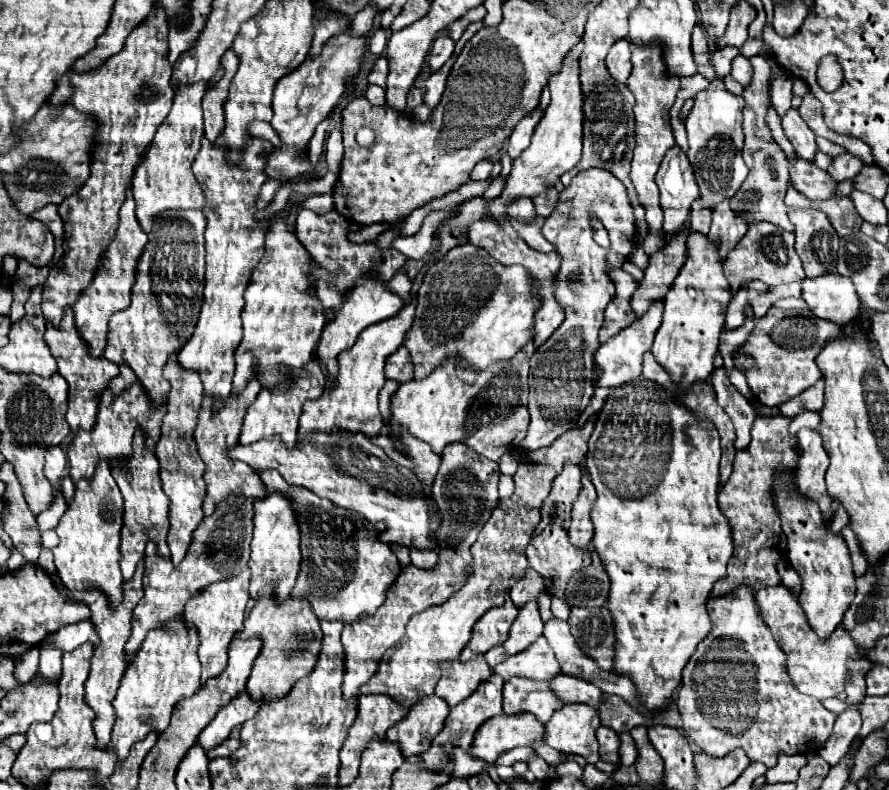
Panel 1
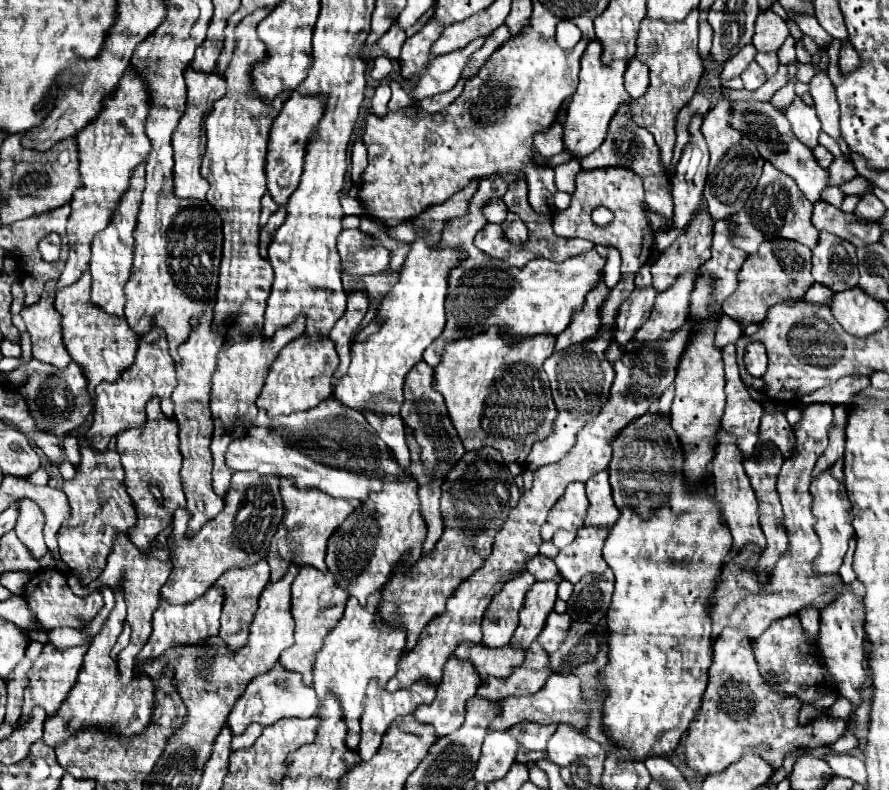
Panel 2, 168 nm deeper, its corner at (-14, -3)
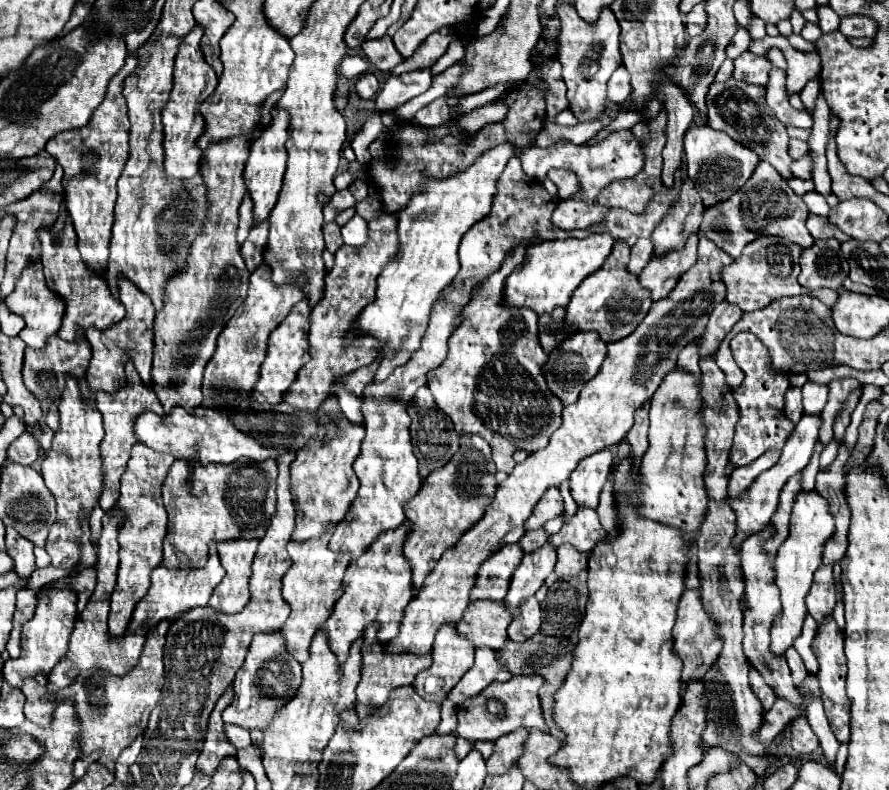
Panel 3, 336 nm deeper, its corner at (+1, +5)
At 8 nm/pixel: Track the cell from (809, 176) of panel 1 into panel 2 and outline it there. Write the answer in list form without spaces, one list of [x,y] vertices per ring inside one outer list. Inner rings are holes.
[[[734,102],[732,126],[736,126],[736,130],[740,130],[742,134],[752,136],[754,144],[756,144],[758,152],[764,156],[764,160],[772,162],[780,172],[792,176],[810,202],[816,202],[822,198],[822,190],[828,186],[828,180],[830,180],[828,170],[824,170],[816,162],[812,150],[808,150],[792,134],[786,116],[782,112],[778,112],[772,104],[768,104],[768,102]]]

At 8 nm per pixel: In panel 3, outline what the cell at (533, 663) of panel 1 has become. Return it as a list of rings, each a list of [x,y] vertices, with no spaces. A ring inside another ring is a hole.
[[[477,646],[473,668],[467,670],[467,674],[459,680],[459,684],[447,694],[447,698],[453,704],[461,704],[461,702],[477,696],[491,682],[495,682],[495,680],[501,682],[501,680],[509,680],[509,678],[511,678],[509,670],[505,670],[505,666],[501,666],[495,660],[495,652],[487,646]]]

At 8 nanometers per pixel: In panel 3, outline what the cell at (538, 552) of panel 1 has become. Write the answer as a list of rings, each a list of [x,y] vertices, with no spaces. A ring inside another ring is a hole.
[[[577,508],[575,516],[571,516],[569,522],[563,524],[563,528],[551,536],[551,542],[555,546],[561,546],[563,542],[573,544],[577,550],[589,552],[599,542],[605,540],[605,530],[599,522],[599,516],[593,508]]]

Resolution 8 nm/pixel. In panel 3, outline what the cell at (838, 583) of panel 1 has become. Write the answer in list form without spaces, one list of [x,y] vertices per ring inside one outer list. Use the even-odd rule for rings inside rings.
[[[829,616],[825,618],[825,622],[817,628],[817,636],[813,640],[813,652],[817,654],[819,660],[819,672],[817,672],[817,680],[819,680],[819,688],[821,688],[821,700],[825,704],[825,714],[829,720],[829,726],[835,734],[835,738],[845,744],[849,742],[849,698],[845,694],[845,678],[847,678],[847,658],[843,652],[843,634],[837,628],[835,620]]]

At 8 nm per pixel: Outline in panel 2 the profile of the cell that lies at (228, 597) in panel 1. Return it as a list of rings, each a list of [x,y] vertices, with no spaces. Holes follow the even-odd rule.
[[[260,560],[256,566],[250,566],[248,570],[228,570],[218,578],[214,586],[220,586],[224,590],[224,606],[222,606],[222,618],[220,618],[220,638],[226,642],[226,648],[230,652],[240,650],[248,642],[248,626],[252,622],[252,614],[256,612],[256,602],[266,588],[270,578],[268,562]]]

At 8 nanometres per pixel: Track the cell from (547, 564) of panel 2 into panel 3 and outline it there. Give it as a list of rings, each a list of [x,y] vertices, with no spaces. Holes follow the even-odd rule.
[[[537,528],[537,530],[531,530],[531,532],[525,532],[523,536],[521,536],[521,548],[525,550],[525,552],[533,552],[535,548],[539,548],[539,546],[543,546],[547,540],[549,540],[549,532],[545,530],[545,528]]]

